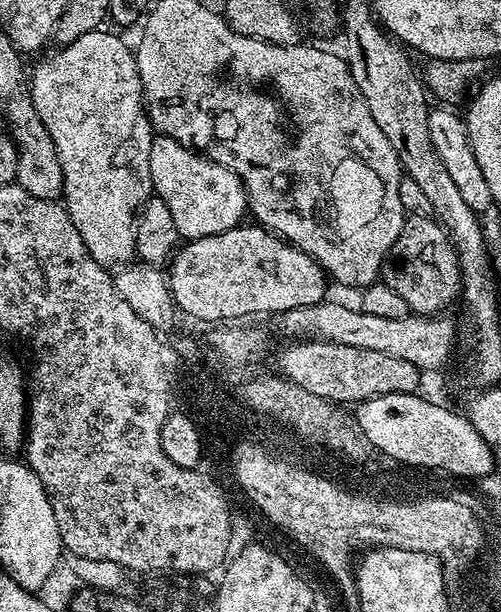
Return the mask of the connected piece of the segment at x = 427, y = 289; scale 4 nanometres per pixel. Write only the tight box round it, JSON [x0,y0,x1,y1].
[385,217,461,315]

